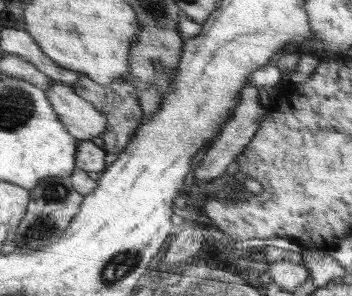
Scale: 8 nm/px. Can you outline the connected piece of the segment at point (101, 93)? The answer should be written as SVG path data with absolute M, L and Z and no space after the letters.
M80 74L79 79L69 86L81 99L91 103L95 109L98 109L107 118L106 130L102 131L98 139L105 153L120 154L126 148L133 134L137 132L139 124L143 120L141 117L143 111L141 110L139 97L137 96L138 89L135 87L134 81L116 79L109 85L99 85L85 74Z

